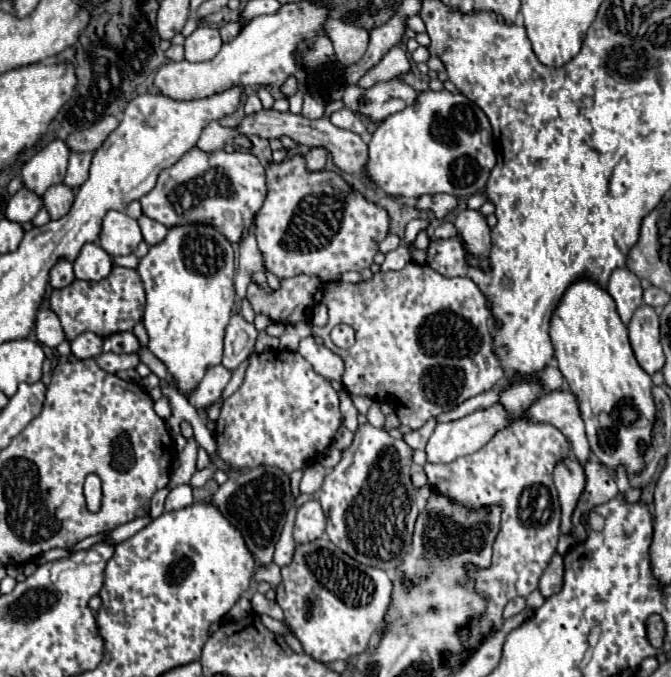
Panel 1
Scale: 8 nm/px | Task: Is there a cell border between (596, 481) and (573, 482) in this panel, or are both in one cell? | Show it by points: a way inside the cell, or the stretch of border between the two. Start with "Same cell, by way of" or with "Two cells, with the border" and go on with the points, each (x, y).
Two cells, with the border (571, 535), (573, 512), (586, 486), (584, 467)

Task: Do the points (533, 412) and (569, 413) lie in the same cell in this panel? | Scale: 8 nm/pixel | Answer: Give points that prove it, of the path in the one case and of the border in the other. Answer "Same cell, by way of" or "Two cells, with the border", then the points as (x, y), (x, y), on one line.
Same cell, by way of (553, 414)

